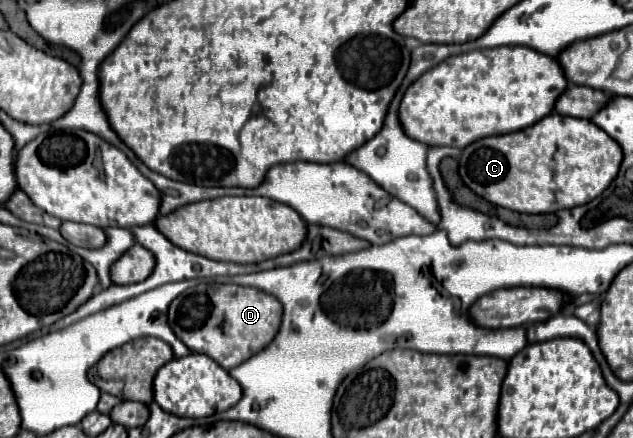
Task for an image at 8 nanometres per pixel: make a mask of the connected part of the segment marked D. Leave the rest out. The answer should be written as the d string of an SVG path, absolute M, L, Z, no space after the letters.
M199 284L185 290L169 306L169 326L177 332L191 352L201 352L225 370L233 370L259 350L263 350L279 332L283 316L281 302L257 288L235 284Z

